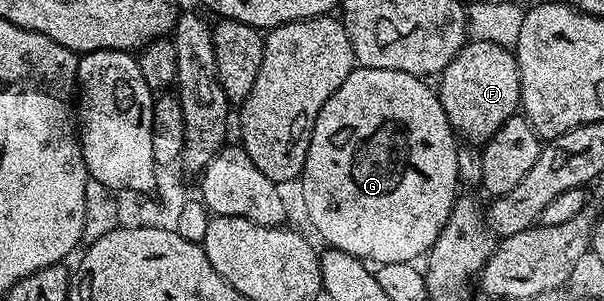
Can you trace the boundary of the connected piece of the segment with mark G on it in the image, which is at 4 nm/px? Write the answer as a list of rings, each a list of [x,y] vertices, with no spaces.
[[[354,67],[351,75],[347,75],[347,79],[343,79],[339,91],[335,91],[335,95],[331,95],[331,99],[327,99],[327,103],[323,103],[323,111],[319,111],[319,115],[315,119],[307,159],[300,176],[304,188],[304,202],[307,203],[307,212],[311,223],[315,225],[319,234],[323,235],[326,246],[350,253],[352,257],[360,257],[366,263],[377,261],[376,264],[382,266],[400,261],[416,262],[418,260],[416,257],[427,254],[440,232],[443,231],[444,225],[451,215],[453,202],[459,196],[458,148],[458,138],[449,125],[449,120],[443,111],[441,100],[437,97],[434,86],[428,80],[415,75],[407,75],[403,71]]]

